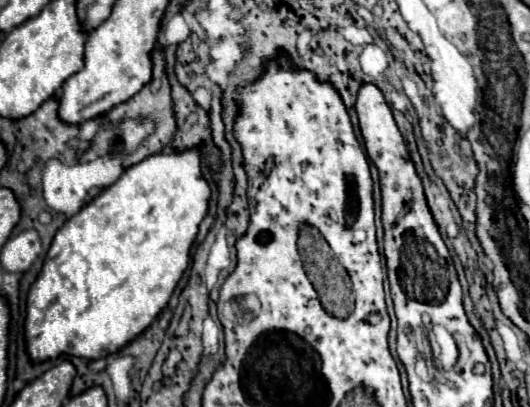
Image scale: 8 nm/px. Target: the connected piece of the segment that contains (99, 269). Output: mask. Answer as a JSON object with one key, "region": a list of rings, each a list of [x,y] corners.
{"region":[[[190,148],[144,158],[144,162],[124,170],[92,204],[74,214],[56,232],[42,270],[28,290],[24,340],[30,362],[44,362],[58,356],[106,358],[146,330],[168,304],[172,290],[188,268],[190,246],[208,212],[208,198],[210,186],[200,172],[200,152],[198,148]]]}

